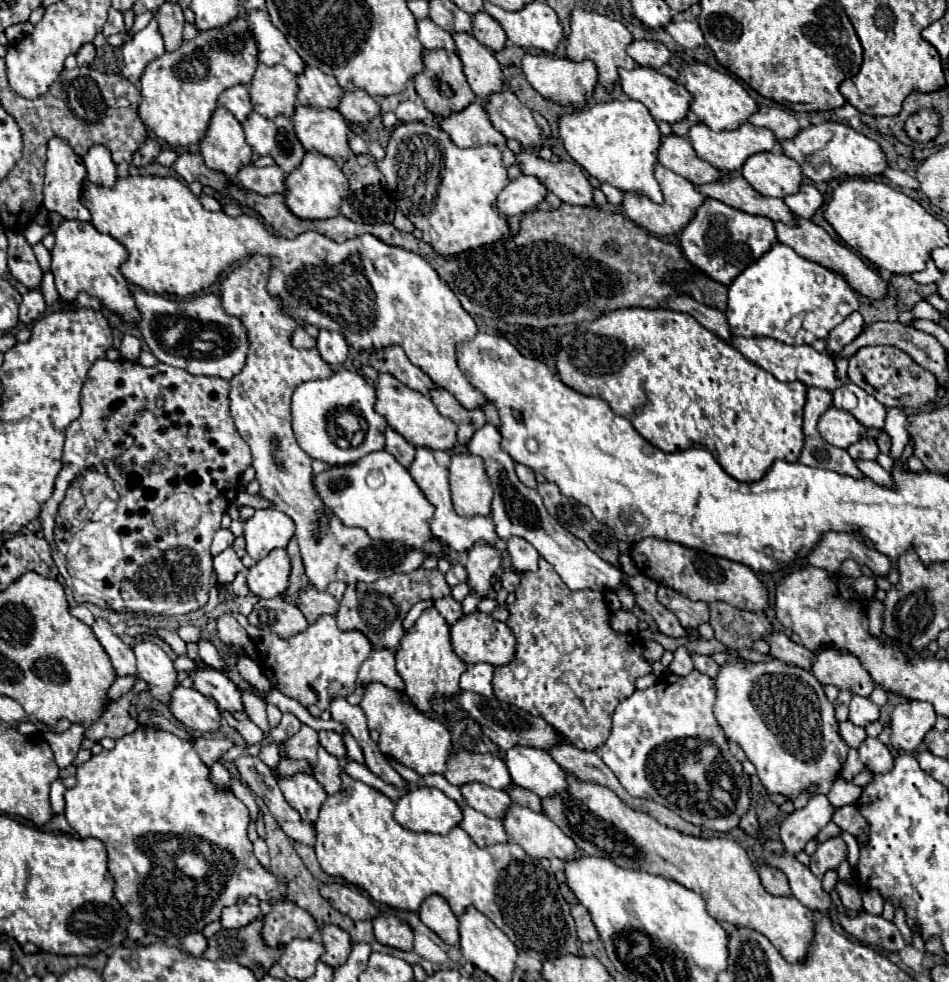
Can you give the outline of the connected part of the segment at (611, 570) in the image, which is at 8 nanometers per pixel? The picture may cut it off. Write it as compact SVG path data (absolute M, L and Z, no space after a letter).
M486 424L482 426L476 436L470 440L468 450L480 458L484 458L486 462L486 470L488 476L492 480L494 486L494 502L492 502L492 520L496 524L496 532L500 538L508 540L512 536L520 536L524 540L528 540L538 554L548 560L554 570L560 574L560 578L564 580L564 584L570 590L620 590L620 588L628 588L628 584L624 582L624 572L618 566L612 566L608 562L604 562L598 554L594 554L580 538L576 538L574 534L570 534L566 528L562 528L544 508L542 498L536 490L520 484L516 470L514 470L514 460L500 448L500 432L492 426Z

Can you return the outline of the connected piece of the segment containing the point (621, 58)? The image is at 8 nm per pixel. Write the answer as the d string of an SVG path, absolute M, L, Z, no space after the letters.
M574 10L570 26L572 26L572 32L568 36L568 46L566 46L568 58L574 62L592 60L596 64L596 70L598 70L598 82L606 92L614 90L614 84L618 82L618 68L632 70L638 66L630 56L626 56L626 48L634 38L622 22L610 20L610 18L594 14L594 12Z

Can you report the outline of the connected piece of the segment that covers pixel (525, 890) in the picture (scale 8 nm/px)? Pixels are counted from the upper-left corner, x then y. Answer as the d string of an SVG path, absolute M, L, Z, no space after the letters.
M342 774L342 782L344 790L336 796L328 796L316 820L316 856L326 874L344 878L346 882L366 890L376 902L388 904L396 910L418 912L422 902L430 894L440 894L456 916L474 906L484 916L488 916L514 942L518 950L524 950L538 960L552 960L564 954L582 954L580 940L576 936L576 924L570 918L570 904L562 898L560 886L548 860L528 856L514 842L480 848L458 826L446 836L430 832L410 832L394 820L394 804L382 792L356 782L346 774Z

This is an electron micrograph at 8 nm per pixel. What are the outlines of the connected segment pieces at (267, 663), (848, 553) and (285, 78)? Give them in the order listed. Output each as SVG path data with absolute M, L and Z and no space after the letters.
M238 614L238 622L248 630L256 652L258 664L268 676L272 688L298 700L302 706L316 704L320 710L330 708L330 698L346 698L356 690L356 676L362 662L370 656L370 640L358 632L342 632L336 626L334 616L322 616L318 622L310 624L308 630L282 640L270 630L252 628L244 616Z
M828 532L818 542L818 546L808 554L808 562L812 566L824 568L830 574L830 578L834 578L842 560L846 558L860 562L860 566L866 564L876 576L888 576L888 572L894 568L894 564L884 554L866 548L858 534Z
M260 64L248 88L254 112L264 118L276 118L278 114L292 118L298 94L298 82L294 78L284 66Z

